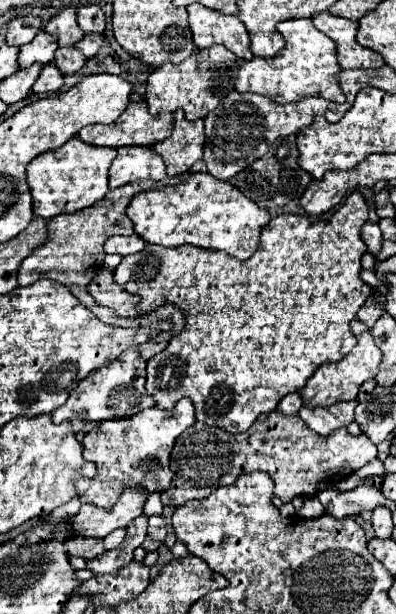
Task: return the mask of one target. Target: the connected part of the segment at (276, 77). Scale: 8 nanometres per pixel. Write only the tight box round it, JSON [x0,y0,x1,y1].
[234,19,344,103]

